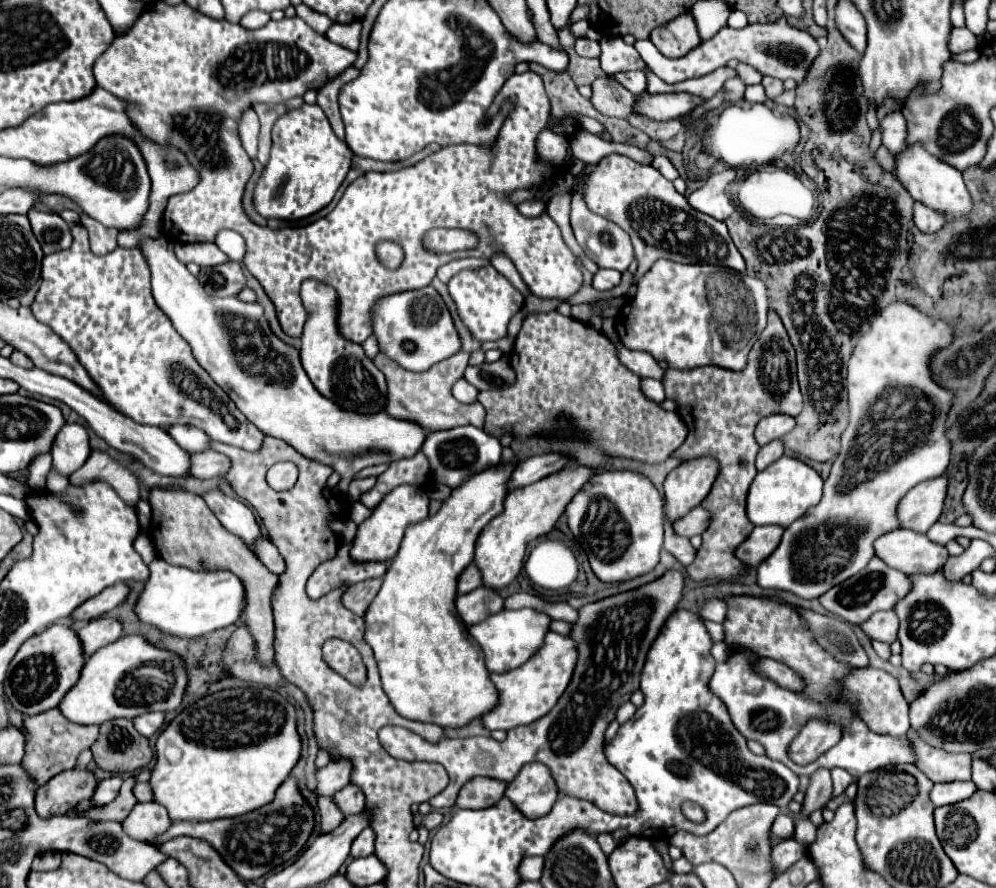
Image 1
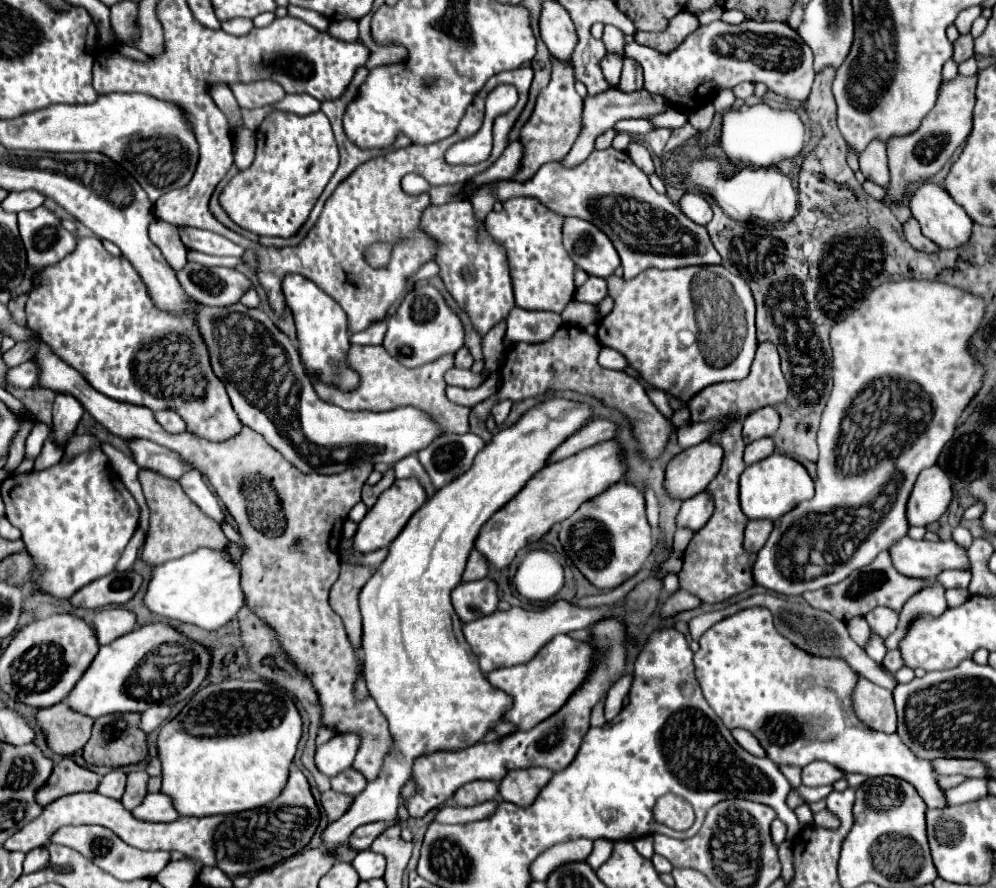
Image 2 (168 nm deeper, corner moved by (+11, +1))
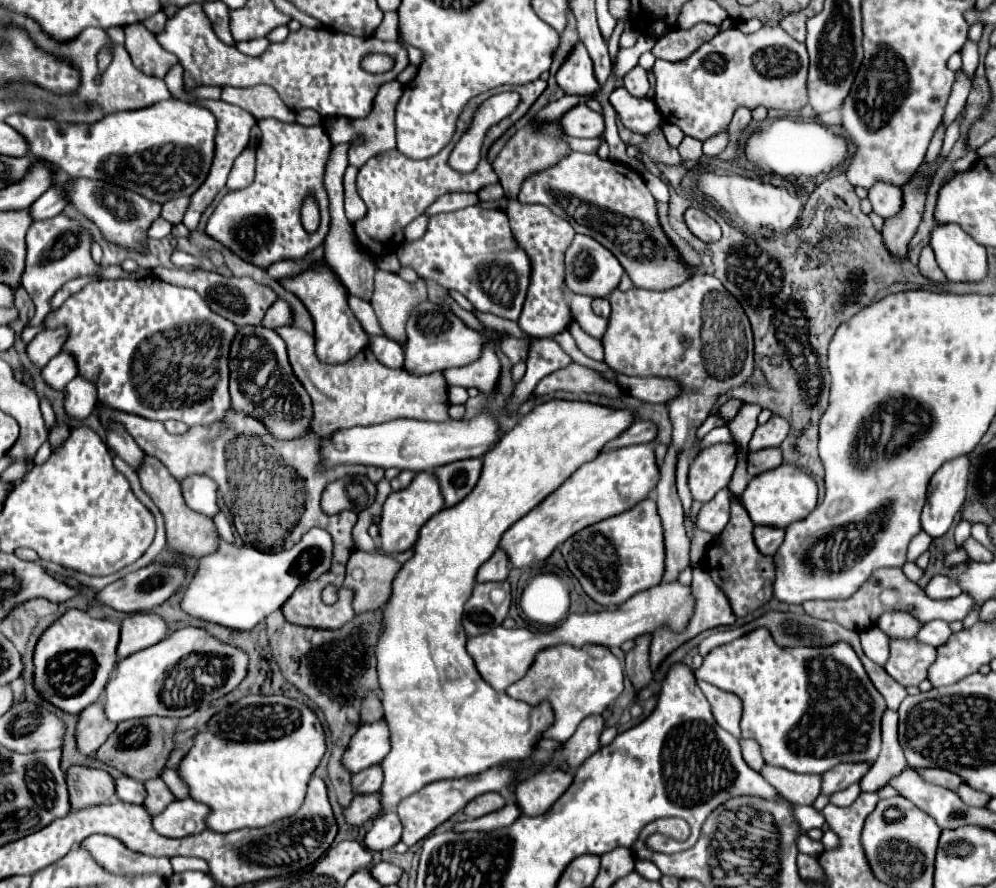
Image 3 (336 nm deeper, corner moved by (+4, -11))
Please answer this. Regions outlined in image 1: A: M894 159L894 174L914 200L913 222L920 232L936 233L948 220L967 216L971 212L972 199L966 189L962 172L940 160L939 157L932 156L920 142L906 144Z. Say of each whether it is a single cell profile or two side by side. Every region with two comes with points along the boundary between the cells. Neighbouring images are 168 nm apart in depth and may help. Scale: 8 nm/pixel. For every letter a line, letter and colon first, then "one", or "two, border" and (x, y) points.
A: two, border (914, 202), (923, 202), (928, 207), (940, 211), (947, 220)

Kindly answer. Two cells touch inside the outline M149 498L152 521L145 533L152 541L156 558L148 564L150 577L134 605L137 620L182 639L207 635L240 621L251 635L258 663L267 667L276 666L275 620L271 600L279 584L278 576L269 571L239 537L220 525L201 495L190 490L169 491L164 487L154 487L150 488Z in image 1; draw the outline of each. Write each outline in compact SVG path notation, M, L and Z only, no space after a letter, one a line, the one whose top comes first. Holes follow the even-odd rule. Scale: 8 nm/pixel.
M164 487L150 488L152 521L146 529L156 556L174 566L188 567L195 571L227 570L243 584L244 606L241 623L247 626L254 642L256 660L260 665L276 666L275 620L272 613L272 594L279 584L278 576L269 571L257 554L250 552L243 541L220 525L201 495L190 490L169 491Z
M158 556L148 567L150 577L134 605L135 615L141 623L185 639L207 635L241 621L245 590L235 574L227 570L195 571L170 565Z

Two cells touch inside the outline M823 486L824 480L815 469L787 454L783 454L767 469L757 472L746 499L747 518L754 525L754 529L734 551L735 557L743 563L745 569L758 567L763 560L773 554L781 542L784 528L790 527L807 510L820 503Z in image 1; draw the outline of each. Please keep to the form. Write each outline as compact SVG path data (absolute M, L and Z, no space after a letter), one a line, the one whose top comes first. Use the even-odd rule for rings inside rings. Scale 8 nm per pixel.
M783 454L767 469L758 471L751 482L746 499L746 514L754 526L790 527L807 510L816 507L822 498L824 480L815 469L794 457Z
M777 525L754 526L747 539L740 543L734 551L737 560L741 561L745 569L756 568L781 542L783 527Z

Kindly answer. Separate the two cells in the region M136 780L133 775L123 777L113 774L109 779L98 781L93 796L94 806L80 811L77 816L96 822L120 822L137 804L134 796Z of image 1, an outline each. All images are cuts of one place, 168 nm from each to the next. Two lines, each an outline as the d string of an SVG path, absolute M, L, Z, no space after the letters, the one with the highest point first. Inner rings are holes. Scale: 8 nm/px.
M113 774L109 779L98 781L93 796L90 798L94 806L108 805L118 796L124 777L120 774Z
M133 775L124 777L118 796L115 797L111 804L93 806L86 811L80 811L77 816L87 818L96 822L120 822L129 815L131 809L137 804L134 796L134 785L136 780Z

